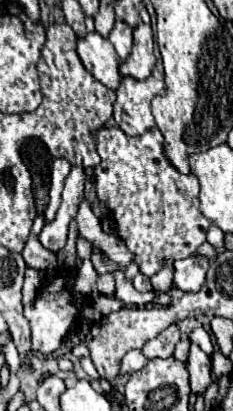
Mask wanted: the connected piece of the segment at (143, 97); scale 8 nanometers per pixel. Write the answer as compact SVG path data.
M154 76L146 80L122 78L120 88L116 90L114 102L114 120L128 136L140 136L154 128L154 116L150 112L150 100L158 94L164 94L166 86Z

